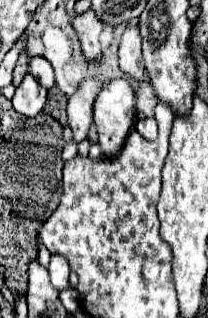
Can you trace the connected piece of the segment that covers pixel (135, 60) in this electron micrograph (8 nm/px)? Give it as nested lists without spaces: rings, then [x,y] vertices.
[[[128,23],[120,39],[120,69],[132,75],[134,79],[144,79],[146,67],[142,59],[142,35],[138,23]]]

